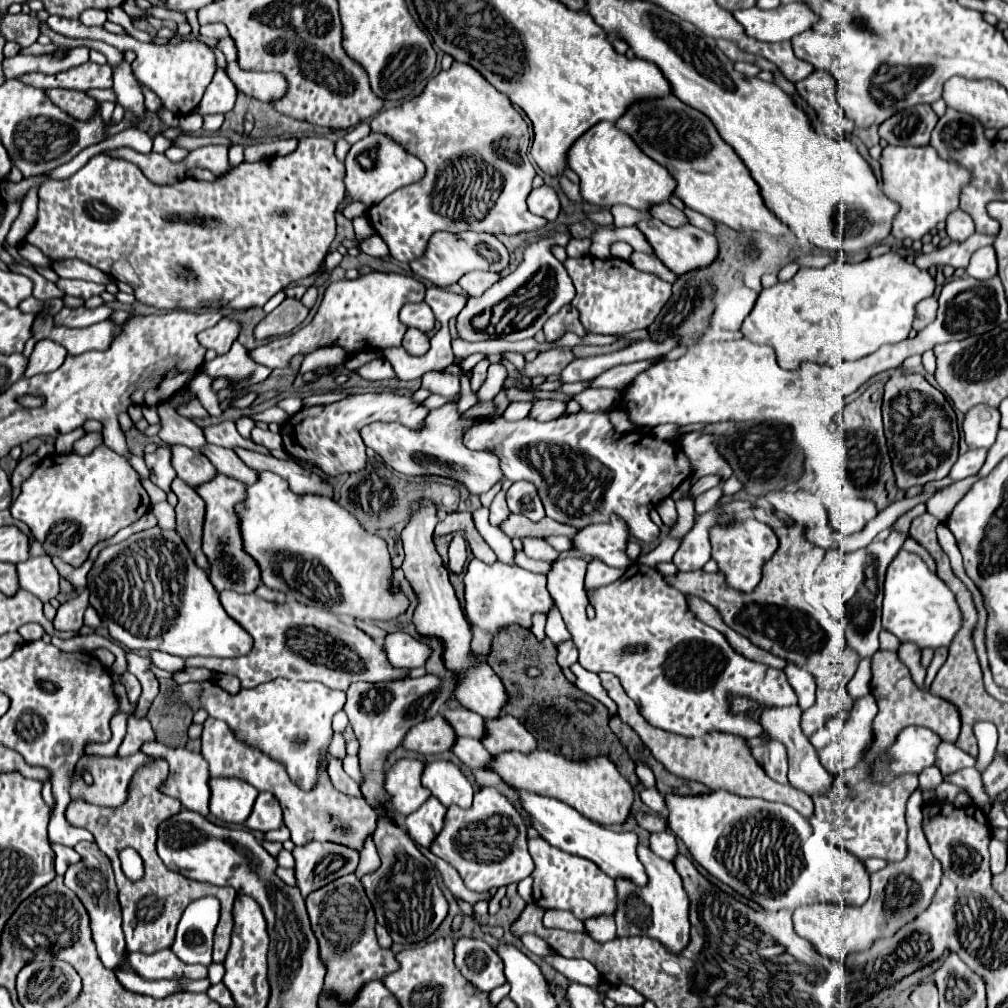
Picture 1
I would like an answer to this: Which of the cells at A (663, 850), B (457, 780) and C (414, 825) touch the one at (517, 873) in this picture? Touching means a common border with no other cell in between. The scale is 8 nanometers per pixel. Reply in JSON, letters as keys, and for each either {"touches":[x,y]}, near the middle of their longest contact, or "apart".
{"A":"apart","B":{"touches":[464,807]},"C":{"touches":[440,831]}}

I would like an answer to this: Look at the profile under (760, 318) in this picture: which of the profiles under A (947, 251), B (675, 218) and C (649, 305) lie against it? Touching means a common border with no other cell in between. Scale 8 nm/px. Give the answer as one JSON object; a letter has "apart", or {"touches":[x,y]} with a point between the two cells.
{"A":{"touches":[919,267]},"B":"apart","C":"apart"}

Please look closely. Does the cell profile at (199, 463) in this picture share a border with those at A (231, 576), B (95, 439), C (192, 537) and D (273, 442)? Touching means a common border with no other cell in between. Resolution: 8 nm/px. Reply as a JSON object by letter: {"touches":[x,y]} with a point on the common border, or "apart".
{"A":{"touches":[206,481]},"B":"apart","C":{"touches":[185,482]},"D":"apart"}

